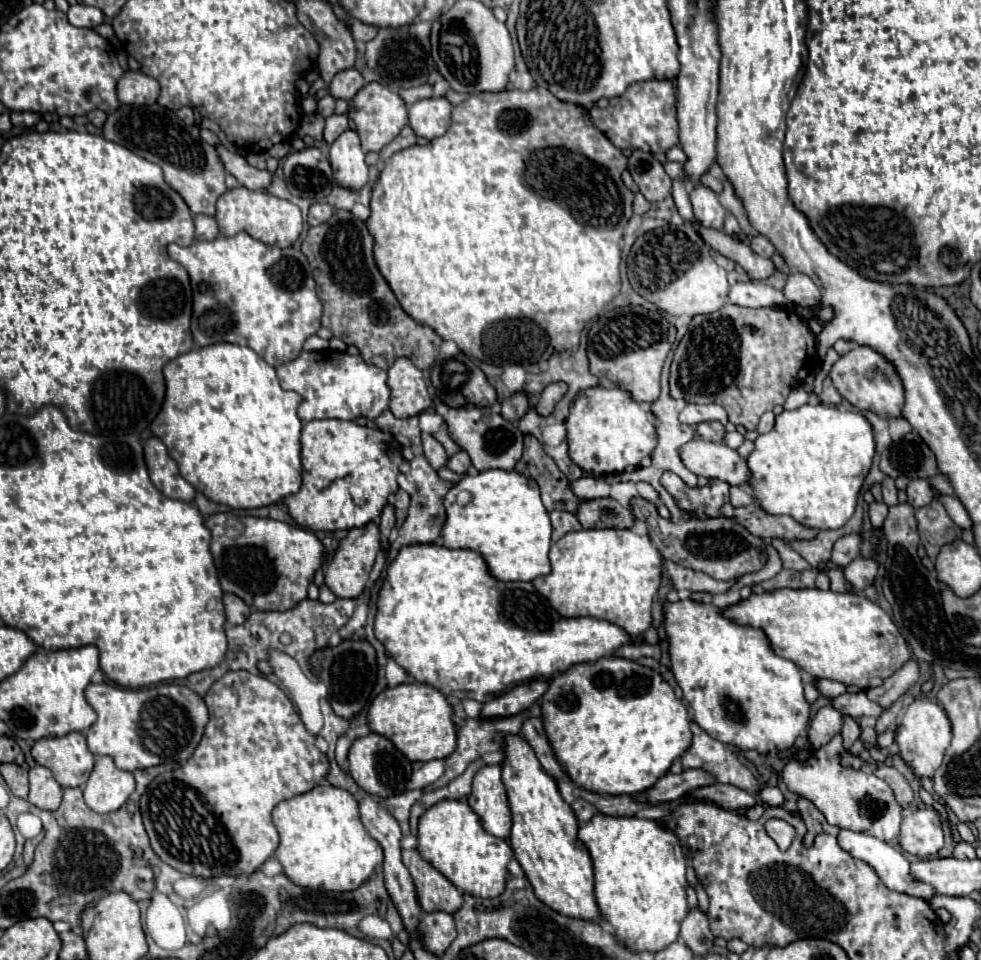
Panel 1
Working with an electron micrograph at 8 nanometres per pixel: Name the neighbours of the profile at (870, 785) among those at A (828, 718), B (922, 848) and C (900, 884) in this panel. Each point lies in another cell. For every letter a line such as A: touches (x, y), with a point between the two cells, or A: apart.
A: touches (826, 743)
B: touches (899, 829)
C: touches (868, 834)

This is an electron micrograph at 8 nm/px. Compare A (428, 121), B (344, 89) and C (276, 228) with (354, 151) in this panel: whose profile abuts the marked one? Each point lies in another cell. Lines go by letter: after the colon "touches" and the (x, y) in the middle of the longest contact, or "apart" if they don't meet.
A: apart
B: apart
C: apart

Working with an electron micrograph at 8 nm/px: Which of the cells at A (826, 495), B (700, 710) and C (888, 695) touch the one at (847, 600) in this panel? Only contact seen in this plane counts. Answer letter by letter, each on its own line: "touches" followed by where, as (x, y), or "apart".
A: apart
B: touches (767, 637)
C: touches (889, 676)

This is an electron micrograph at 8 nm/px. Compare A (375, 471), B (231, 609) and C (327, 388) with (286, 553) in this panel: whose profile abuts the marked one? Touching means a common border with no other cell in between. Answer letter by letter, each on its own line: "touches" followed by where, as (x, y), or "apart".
A: touches (304, 528)
B: touches (240, 598)
C: apart

